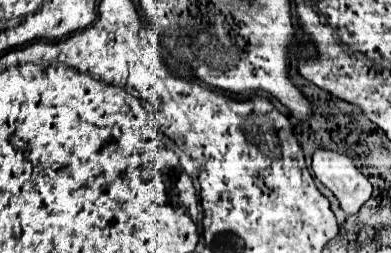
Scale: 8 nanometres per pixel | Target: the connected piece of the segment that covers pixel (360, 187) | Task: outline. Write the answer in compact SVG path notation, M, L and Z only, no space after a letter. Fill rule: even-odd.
M316 150L312 156L314 176L332 190L344 212L358 212L372 196L372 184L354 166L352 158L334 150Z

